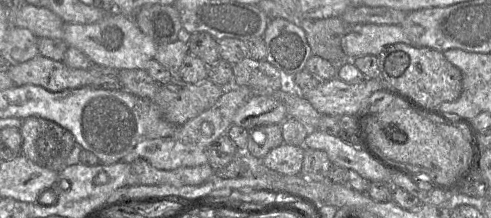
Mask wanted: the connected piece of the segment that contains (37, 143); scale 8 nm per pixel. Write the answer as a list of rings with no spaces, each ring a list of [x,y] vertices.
[[[37,116],[23,119],[18,130],[22,137],[19,154],[35,164],[55,172],[60,172],[64,167],[68,166],[66,165],[66,159],[76,144],[73,135],[68,130],[55,122]]]

